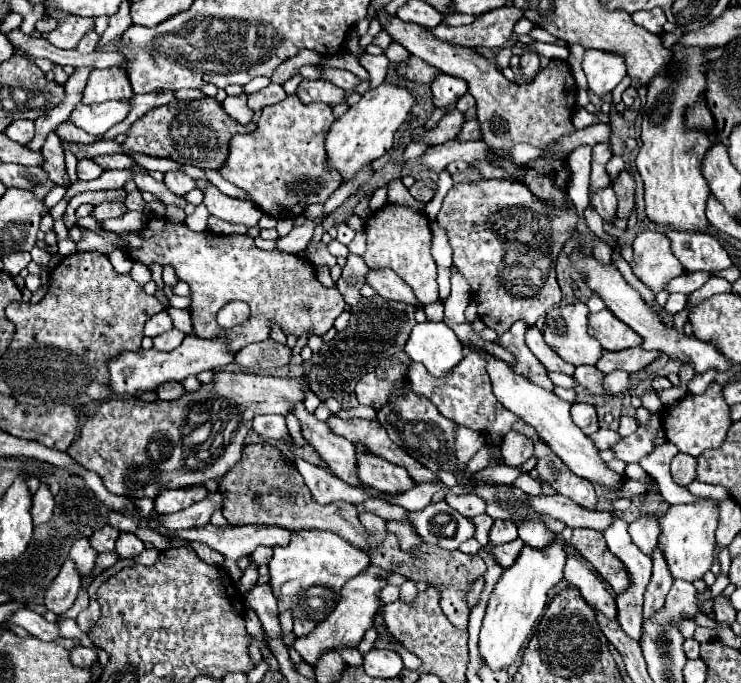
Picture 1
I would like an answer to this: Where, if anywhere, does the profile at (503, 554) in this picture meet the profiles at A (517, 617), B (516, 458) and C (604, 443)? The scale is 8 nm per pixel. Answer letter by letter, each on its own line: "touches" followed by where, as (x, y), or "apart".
A: touches (516, 558)
B: apart
C: apart

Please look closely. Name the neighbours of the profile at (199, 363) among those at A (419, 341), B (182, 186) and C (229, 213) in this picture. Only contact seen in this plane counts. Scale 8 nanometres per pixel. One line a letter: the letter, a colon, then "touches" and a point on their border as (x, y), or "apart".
A: apart
B: apart
C: apart

